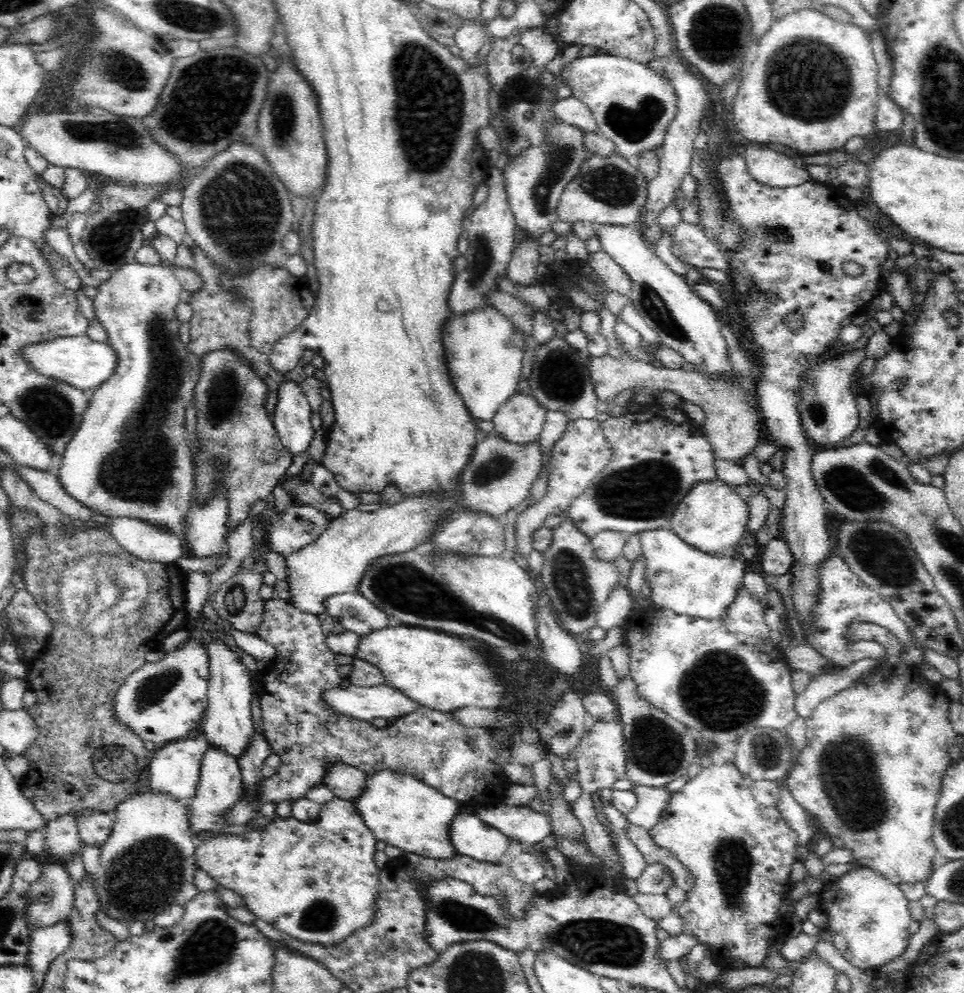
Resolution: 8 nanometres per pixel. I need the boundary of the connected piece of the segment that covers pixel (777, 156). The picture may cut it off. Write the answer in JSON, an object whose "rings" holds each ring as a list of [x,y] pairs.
{"rings":[[[750,146],[746,148],[744,159],[748,173],[771,187],[798,186],[812,180],[806,167],[798,167],[790,157],[770,148]]]}

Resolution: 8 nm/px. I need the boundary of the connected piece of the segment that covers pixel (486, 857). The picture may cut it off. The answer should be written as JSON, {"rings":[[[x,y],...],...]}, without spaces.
{"rings":[[[458,812],[450,822],[450,841],[460,855],[498,864],[510,846],[510,838],[474,813]]]}

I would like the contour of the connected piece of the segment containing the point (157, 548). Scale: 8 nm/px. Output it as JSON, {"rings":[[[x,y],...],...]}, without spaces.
{"rings":[[[110,518],[106,525],[124,552],[140,564],[174,563],[184,556],[182,536],[152,526],[139,518]]]}

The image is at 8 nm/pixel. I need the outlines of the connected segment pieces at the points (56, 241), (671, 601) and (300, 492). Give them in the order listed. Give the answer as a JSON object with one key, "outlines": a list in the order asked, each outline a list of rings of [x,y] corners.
{"outlines":[[[[48,227],[45,230],[45,240],[47,241],[47,244],[53,248],[53,250],[68,260],[68,263],[71,268],[76,271],[77,276],[80,278],[83,285],[92,286],[98,289],[98,287],[100,287],[100,285],[104,282],[97,281],[92,278],[86,271],[85,266],[78,260],[74,250],[72,249],[72,240],[68,235],[67,228]]],[[[670,528],[644,530],[638,533],[638,537],[647,562],[645,579],[654,606],[707,620],[720,620],[728,612],[743,584],[743,557],[704,553],[690,546]]],[[[300,474],[290,478],[281,478],[280,484],[286,492],[292,491],[294,498],[303,504],[309,504],[318,510],[328,510],[332,518],[344,514],[344,507],[340,506],[340,500],[328,500],[324,497],[324,493],[318,491],[309,480],[303,482],[300,479]]]]}

